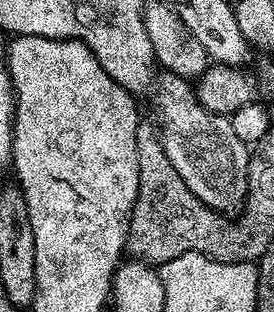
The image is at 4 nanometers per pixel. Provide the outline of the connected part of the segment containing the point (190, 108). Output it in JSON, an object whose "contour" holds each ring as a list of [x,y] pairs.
{"contour":[[[169,72],[162,76],[162,79],[157,79],[153,94],[164,152],[180,172],[184,183],[204,204],[229,216],[241,211],[248,197],[251,147],[236,136],[236,127],[227,115],[217,114],[202,106],[195,94],[195,87],[187,79]]]}

